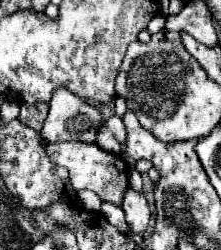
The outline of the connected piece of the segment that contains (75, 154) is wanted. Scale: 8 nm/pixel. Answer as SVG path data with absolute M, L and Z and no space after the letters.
M89 142L49 144L45 148L45 152L47 152L47 156L49 156L49 160L53 164L59 164L59 166L63 166L63 168L69 170L69 182L71 182L71 186L75 190L91 190L101 200L121 206L121 196L123 196L125 188L129 186L127 164L125 164L125 160L121 156L105 152L97 144L89 144Z

